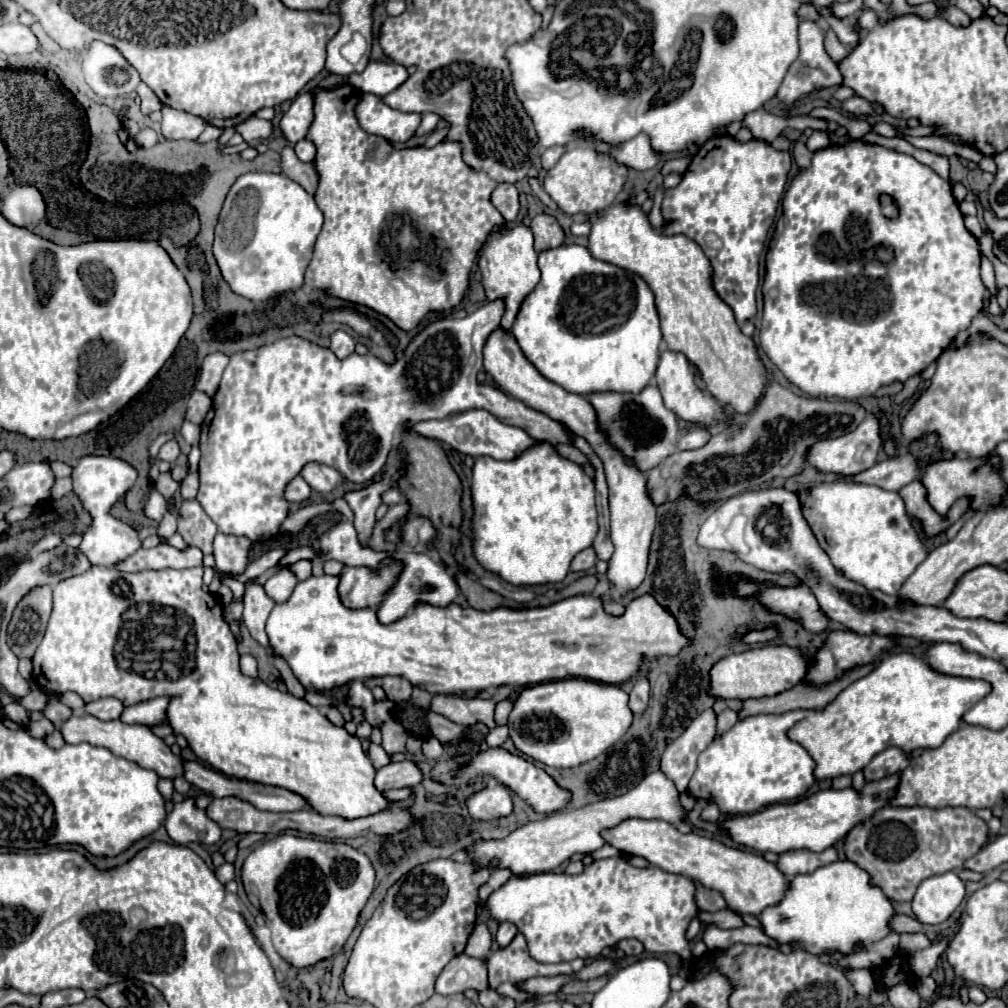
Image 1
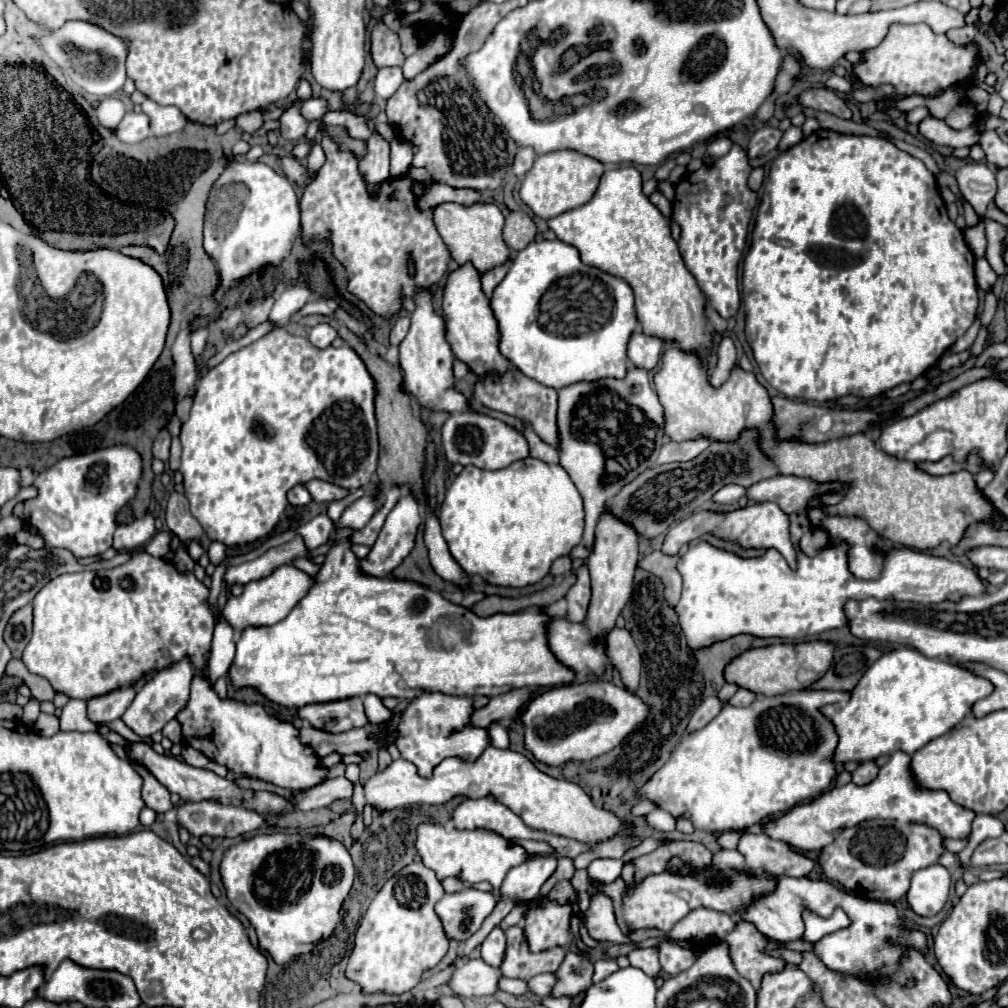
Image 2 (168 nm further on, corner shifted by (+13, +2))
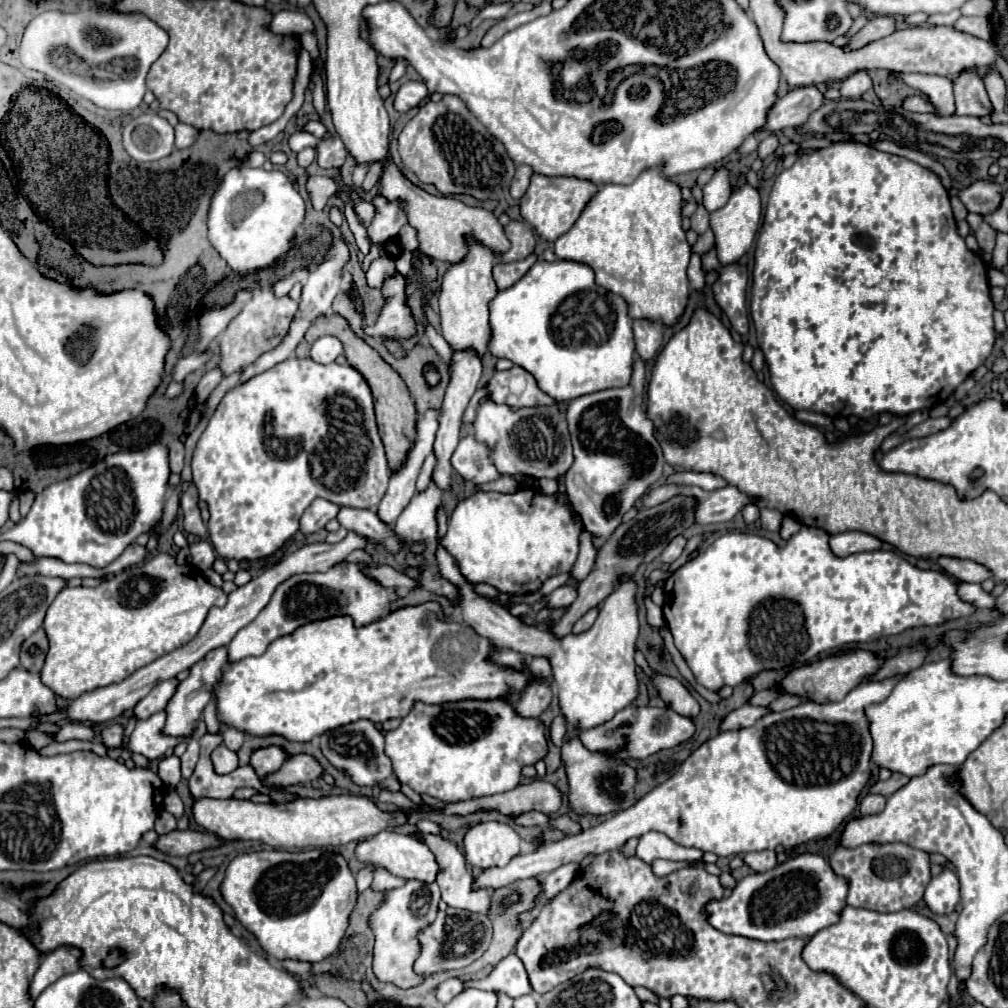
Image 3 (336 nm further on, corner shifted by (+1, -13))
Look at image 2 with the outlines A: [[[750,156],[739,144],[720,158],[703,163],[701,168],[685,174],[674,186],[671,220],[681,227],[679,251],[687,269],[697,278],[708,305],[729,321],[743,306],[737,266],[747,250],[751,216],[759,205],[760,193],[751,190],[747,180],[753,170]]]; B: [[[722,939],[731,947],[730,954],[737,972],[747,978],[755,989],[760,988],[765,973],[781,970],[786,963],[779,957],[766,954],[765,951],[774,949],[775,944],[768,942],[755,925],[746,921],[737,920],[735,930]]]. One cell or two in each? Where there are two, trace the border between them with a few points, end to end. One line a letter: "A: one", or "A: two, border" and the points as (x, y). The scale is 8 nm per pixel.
A: one
B: one

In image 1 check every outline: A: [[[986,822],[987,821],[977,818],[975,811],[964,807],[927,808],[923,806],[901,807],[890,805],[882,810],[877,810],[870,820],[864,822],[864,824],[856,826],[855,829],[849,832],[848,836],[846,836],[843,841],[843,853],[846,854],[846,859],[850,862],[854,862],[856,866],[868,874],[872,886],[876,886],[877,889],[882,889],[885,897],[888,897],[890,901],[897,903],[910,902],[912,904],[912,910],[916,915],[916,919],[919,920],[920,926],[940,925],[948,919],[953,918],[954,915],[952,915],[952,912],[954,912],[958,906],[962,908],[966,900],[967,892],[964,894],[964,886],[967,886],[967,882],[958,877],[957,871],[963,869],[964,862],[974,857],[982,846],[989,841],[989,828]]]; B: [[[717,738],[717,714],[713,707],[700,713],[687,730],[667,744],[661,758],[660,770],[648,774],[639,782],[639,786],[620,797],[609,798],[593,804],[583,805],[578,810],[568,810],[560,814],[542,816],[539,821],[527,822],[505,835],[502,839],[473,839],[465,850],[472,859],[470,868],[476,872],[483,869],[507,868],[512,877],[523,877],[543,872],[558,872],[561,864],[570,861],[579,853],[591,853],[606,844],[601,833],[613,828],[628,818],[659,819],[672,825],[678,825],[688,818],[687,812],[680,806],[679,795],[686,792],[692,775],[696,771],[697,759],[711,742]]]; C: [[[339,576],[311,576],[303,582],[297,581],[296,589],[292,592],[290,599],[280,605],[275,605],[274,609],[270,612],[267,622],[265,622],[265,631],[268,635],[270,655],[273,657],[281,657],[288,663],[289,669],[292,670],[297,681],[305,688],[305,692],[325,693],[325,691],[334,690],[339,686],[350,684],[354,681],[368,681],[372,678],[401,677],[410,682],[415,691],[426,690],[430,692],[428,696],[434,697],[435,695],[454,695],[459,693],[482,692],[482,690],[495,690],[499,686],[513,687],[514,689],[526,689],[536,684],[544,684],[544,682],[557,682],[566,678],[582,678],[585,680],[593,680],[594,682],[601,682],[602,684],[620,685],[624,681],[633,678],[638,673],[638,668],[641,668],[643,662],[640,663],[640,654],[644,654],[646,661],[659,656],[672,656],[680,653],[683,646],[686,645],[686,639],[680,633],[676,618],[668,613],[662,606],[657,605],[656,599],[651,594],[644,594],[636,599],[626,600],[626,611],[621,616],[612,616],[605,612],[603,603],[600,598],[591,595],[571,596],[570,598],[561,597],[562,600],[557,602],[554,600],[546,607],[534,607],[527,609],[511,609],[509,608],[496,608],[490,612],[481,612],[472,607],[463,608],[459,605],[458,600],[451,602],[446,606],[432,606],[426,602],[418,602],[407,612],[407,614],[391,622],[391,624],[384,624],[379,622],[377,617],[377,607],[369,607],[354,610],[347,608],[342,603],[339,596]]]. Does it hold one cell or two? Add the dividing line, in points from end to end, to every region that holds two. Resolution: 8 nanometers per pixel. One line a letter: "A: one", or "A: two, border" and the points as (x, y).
A: two, border (956, 871), (948, 870), (926, 877), (915, 889), (911, 902)
B: two, border (660, 769), (673, 783), (679, 794)
C: one

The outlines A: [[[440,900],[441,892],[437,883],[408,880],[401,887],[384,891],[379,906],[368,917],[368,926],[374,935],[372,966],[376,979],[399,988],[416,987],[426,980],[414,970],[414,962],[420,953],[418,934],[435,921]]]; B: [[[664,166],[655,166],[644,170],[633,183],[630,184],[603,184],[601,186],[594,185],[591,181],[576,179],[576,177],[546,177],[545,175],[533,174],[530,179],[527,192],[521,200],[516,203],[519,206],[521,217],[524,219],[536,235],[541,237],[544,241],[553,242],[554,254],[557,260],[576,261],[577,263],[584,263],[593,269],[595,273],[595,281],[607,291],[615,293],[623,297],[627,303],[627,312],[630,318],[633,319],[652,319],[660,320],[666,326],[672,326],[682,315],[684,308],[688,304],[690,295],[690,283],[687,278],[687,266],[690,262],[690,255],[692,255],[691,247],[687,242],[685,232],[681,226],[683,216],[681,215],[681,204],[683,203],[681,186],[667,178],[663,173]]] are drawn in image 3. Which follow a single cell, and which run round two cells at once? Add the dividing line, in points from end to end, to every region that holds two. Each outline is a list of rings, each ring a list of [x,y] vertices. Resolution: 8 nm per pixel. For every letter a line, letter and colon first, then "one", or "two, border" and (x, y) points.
A: one
B: two, border (598, 186), (573, 224), (553, 242)

